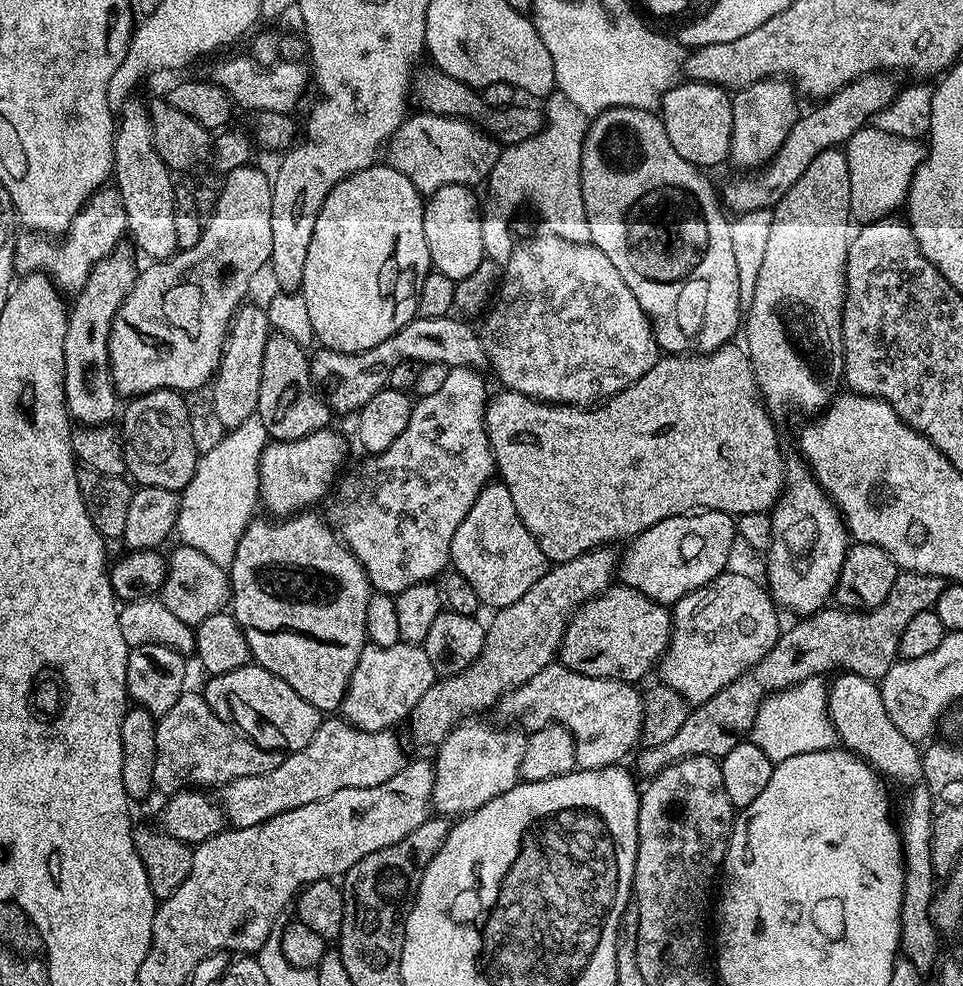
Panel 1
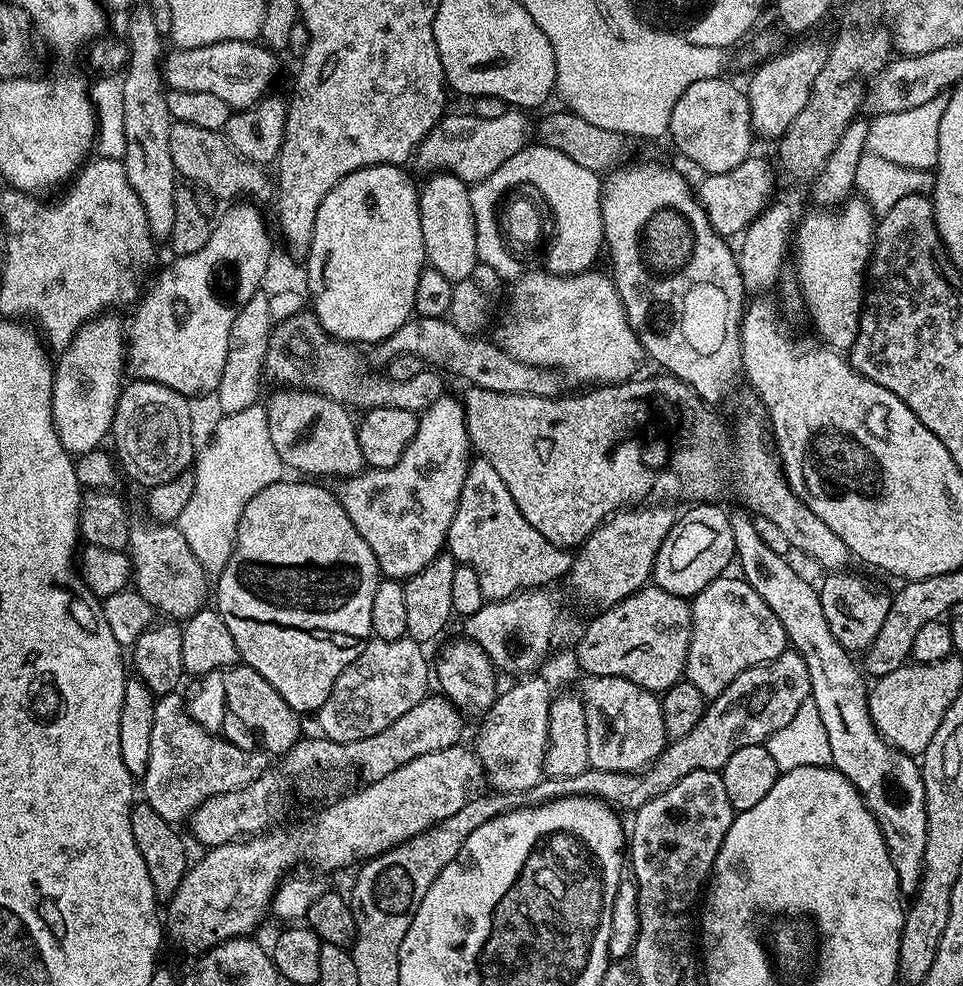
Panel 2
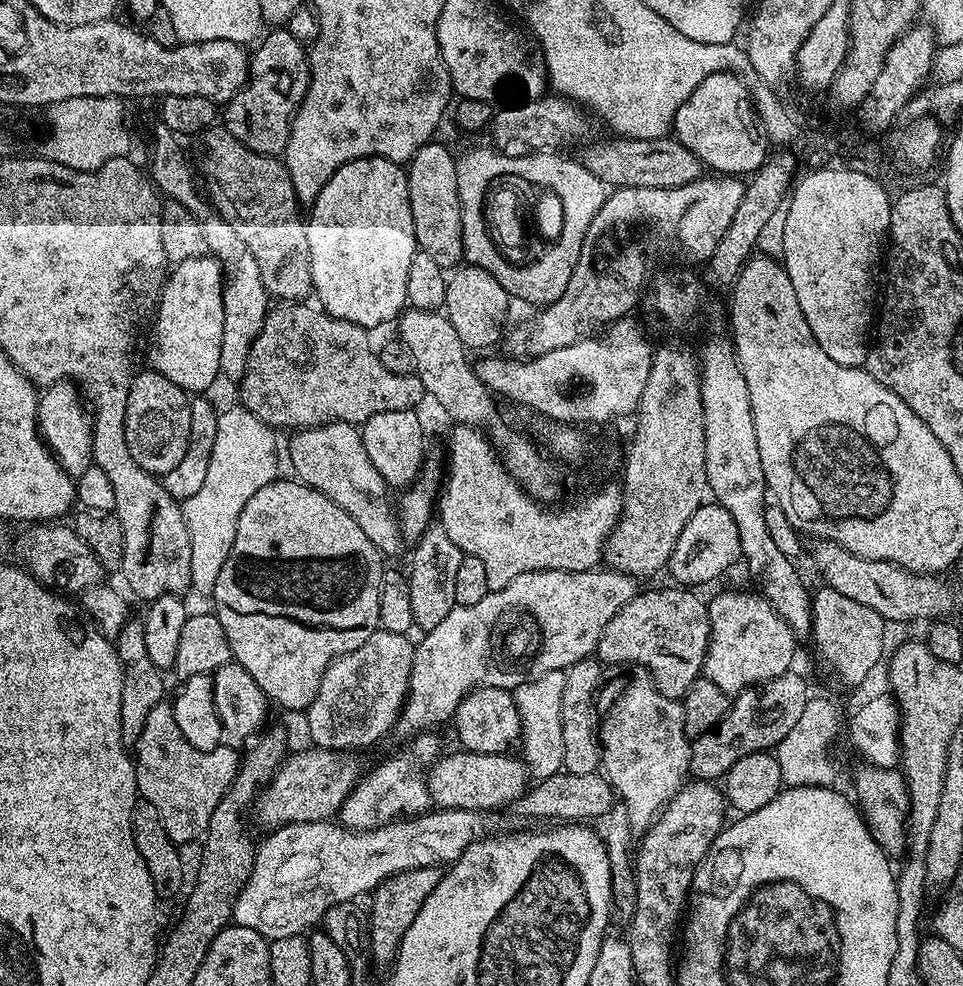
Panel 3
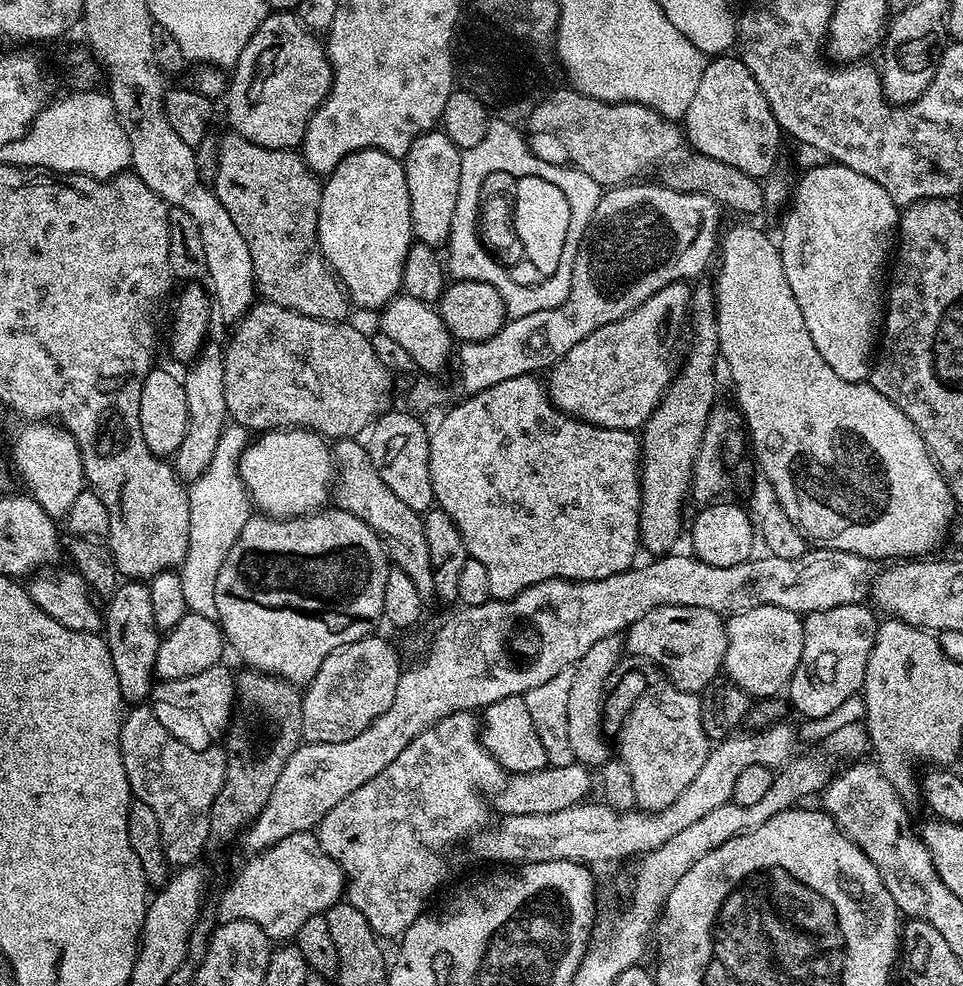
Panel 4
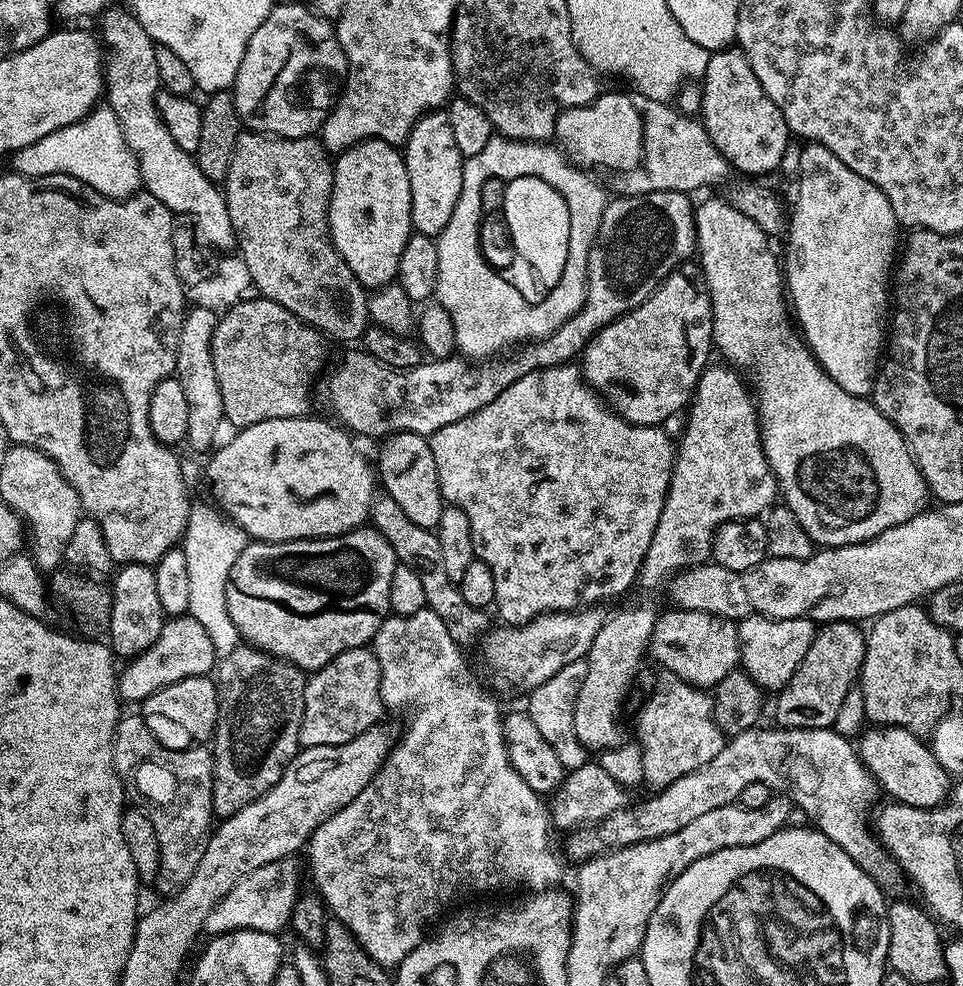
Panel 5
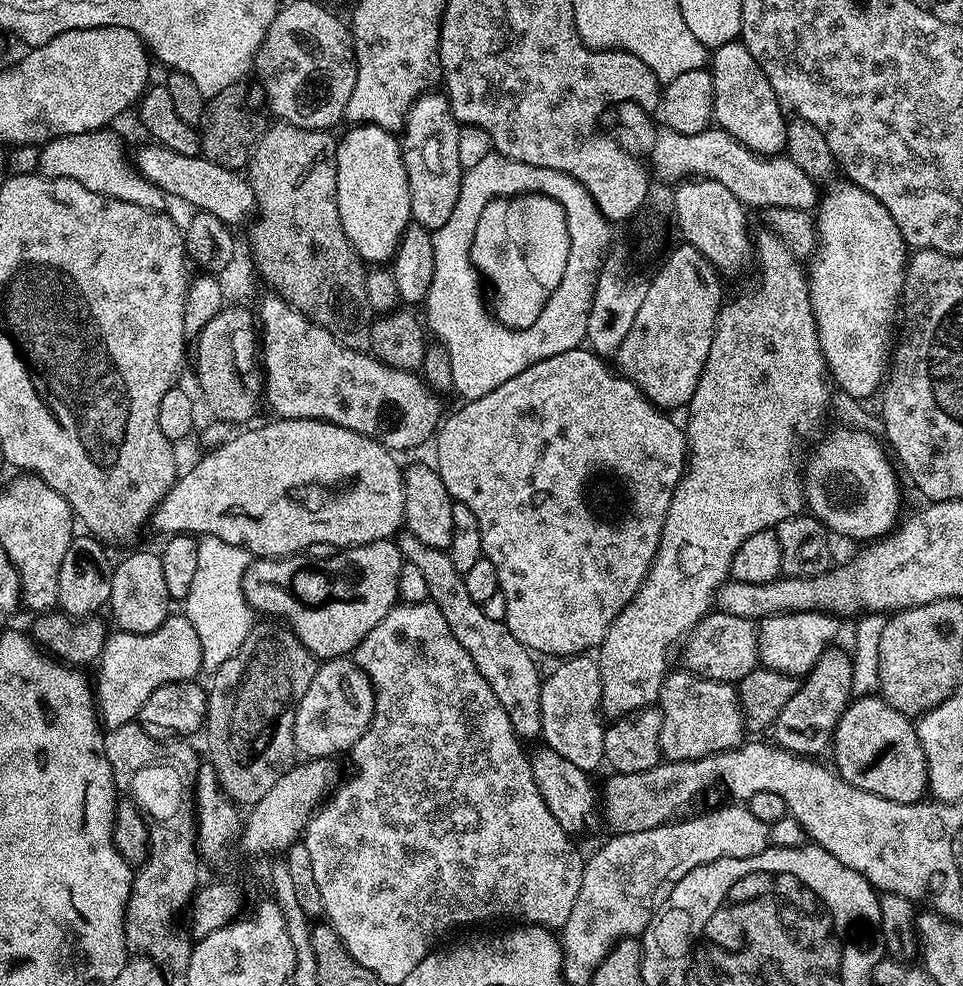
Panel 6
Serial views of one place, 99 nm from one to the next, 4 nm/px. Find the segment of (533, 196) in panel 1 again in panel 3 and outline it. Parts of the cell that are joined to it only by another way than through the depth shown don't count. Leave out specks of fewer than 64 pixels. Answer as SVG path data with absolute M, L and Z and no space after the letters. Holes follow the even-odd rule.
M491 147L488 148L472 148L464 157L461 155L456 161L464 260L468 264L473 264L494 274L494 278L502 282L509 297L516 299L517 296L518 299L525 300L528 304L536 304L535 306L553 304L562 294L562 290L566 290L566 282L570 282L570 274L582 250L582 238L590 222L594 222L594 214L598 214L598 210L604 205L606 185L594 174L590 174L590 170L586 170L579 159L567 160L566 157L560 156L564 154L553 154L547 151L538 152L535 156L506 156L497 154ZM504 172L516 172L520 176L528 177L528 180L551 185L556 192L560 193L560 201L563 205L562 232L555 251L549 251L543 263L538 263L535 267L523 272L516 271L516 268L508 268L500 257L496 256L496 252L492 252L492 247L488 244L487 236L484 236L483 224L480 221L480 197L481 192L484 192L484 185L493 176Z

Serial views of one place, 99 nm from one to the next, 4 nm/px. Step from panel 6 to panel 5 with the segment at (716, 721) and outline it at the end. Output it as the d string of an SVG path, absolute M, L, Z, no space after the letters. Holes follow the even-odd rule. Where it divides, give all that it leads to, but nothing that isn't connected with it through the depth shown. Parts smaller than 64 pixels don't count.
M673 679L672 684L664 684L644 705L636 716L635 743L640 745L642 754L642 770L644 771L643 783L653 784L653 789L665 788L673 784L678 778L706 766L718 750L726 743L724 731L714 722L712 717L712 697L703 688L694 688L683 680Z

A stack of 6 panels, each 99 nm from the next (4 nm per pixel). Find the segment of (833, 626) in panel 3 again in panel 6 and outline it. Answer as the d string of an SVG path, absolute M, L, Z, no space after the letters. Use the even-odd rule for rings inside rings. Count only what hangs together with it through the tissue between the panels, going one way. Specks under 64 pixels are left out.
M839 646L827 648L818 658L816 665L803 677L798 691L786 706L782 706L782 714L778 714L774 725L775 743L794 752L797 756L809 758L819 757L819 752L832 743L832 734L836 731L836 723L847 710L852 695L852 658Z

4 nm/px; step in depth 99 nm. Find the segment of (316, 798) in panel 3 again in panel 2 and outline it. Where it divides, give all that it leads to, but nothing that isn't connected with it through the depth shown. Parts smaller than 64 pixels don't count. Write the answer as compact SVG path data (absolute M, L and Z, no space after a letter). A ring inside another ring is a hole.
M429 694L414 710L406 710L402 718L390 722L386 730L378 730L370 738L339 744L333 740L301 738L290 751L279 757L280 768L269 767L254 782L245 788L235 788L226 794L208 798L192 811L187 827L192 827L192 836L205 849L217 848L241 838L259 836L271 829L284 812L284 801L288 787L304 788L312 780L312 796L320 802L331 802L347 793L350 786L360 779L361 785L378 782L386 774L394 774L398 766L422 758L422 754L431 754L434 750L446 750L460 744L460 735L464 732L465 717L443 694ZM436 695L436 696L435 696ZM353 783L353 784L352 784ZM352 784L352 785L348 785ZM276 820L276 821L275 821Z

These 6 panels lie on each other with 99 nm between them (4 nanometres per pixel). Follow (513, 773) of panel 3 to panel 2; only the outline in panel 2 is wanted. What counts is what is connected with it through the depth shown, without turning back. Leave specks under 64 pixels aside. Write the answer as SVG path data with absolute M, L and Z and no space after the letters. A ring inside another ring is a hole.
M455 744L446 750L422 754L422 758L414 758L414 762L398 766L394 774L386 774L386 778L378 778L378 782L349 791L327 806L321 807L324 809L305 824L296 824L288 829L276 826L259 836L249 836L217 848L207 849L203 853L205 856L197 864L195 861L189 867L182 878L182 886L178 886L172 899L167 901L167 939L173 940L184 952L203 954L221 944L223 940L233 940L239 936L251 937L255 933L252 931L259 926L264 912L266 916L269 911L272 895L276 893L282 877L292 870L287 868L292 868L305 860L308 864L317 864L318 867L332 872L335 868L346 867L351 860L363 862L374 856L380 856L402 842L422 834L427 828L434 827L438 822L450 818L450 814L462 810L462 806L466 806L473 795L472 787L475 786L476 779L481 779L481 776L482 765L475 751L468 749L467 752L464 746Z

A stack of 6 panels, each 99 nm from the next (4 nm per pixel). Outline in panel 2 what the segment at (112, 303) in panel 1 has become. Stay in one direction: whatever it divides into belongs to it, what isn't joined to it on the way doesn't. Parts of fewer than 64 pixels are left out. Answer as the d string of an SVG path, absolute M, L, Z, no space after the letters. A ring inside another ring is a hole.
M101 314L83 324L76 332L68 347L59 353L52 378L51 416L54 418L55 429L58 430L59 441L66 451L73 456L86 454L97 449L102 440L111 433L113 418L120 391L123 389L124 369L126 366L126 340L124 326L113 314Z

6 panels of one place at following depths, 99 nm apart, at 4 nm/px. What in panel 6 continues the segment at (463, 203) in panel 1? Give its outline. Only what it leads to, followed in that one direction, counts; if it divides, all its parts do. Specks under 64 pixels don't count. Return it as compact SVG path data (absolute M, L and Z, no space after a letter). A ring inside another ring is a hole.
M429 90L410 106L402 129L402 151L406 178L410 186L412 220L423 228L435 230L446 226L458 202L462 169L458 162L458 134L461 125L454 118L447 95Z

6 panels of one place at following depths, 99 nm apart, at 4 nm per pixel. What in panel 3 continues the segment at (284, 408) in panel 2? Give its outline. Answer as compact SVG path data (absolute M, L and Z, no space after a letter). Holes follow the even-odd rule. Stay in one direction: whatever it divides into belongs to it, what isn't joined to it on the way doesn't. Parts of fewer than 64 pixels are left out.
M336 420L333 424L319 424L316 428L301 428L295 433L296 436L288 444L288 460L292 463L295 479L301 484L309 484L314 490L326 494L330 502L342 506L358 526L362 526L362 534L374 542L374 546L379 550L380 555L385 558L396 556L406 547L406 541L400 533L400 521L394 511L394 504L388 501L390 489L388 483L374 470L374 462L370 462L370 457L366 455L366 446L360 437L360 428L354 424L347 424L341 420Z

